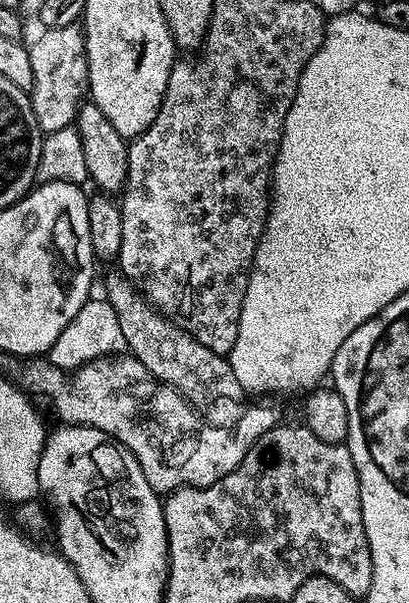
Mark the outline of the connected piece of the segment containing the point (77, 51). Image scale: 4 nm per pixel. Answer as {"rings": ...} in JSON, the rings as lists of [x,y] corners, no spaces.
{"rings":[[[80,24],[42,28],[40,32],[29,45],[33,71],[33,88],[29,98],[35,119],[41,124],[42,134],[48,135],[68,129],[76,122],[77,113],[87,97],[89,68],[85,53],[85,30]]]}

